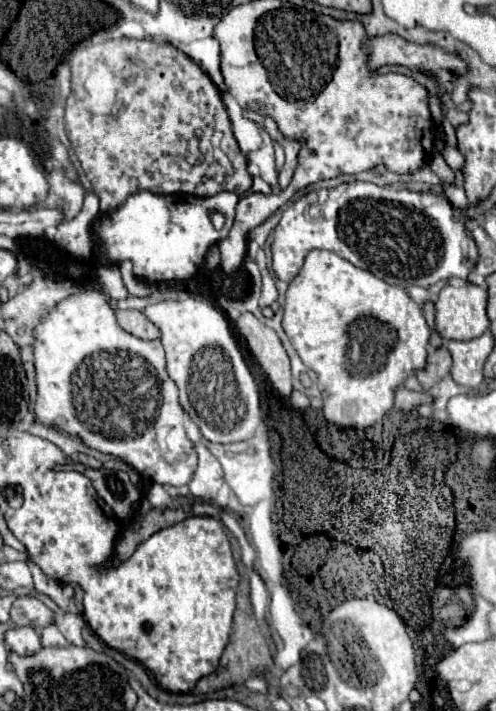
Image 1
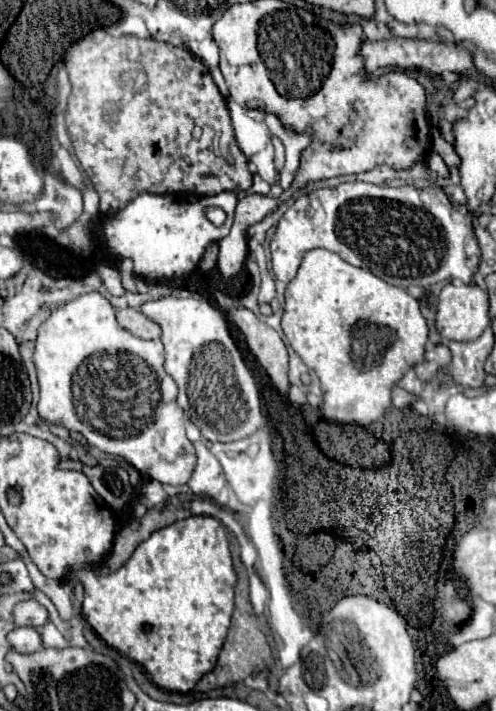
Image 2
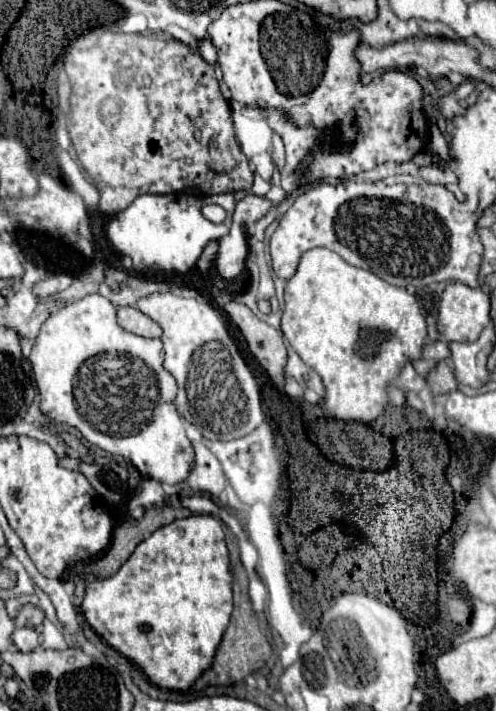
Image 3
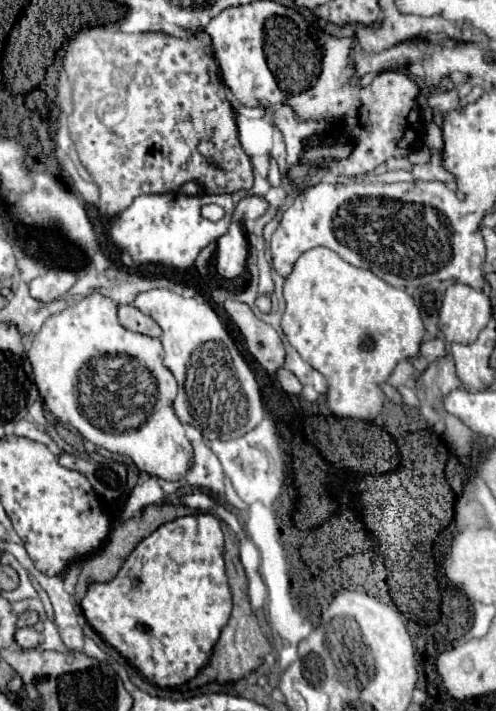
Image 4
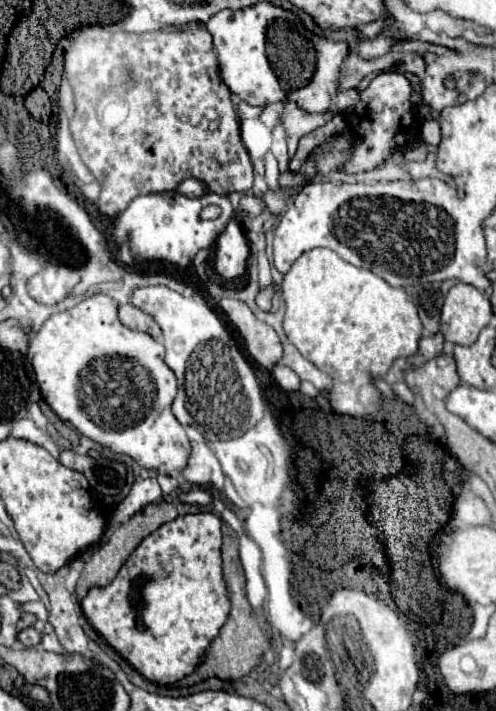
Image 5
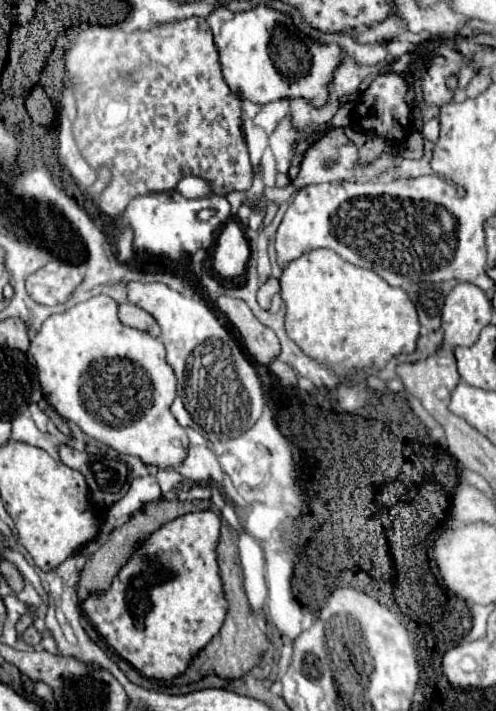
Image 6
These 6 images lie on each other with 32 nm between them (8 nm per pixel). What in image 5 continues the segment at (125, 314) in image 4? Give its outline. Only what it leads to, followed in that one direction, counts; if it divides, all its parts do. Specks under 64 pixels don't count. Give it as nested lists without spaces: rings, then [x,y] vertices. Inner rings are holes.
[[[124,304],[124,306],[120,306],[118,316],[120,316],[120,322],[122,322],[124,326],[132,328],[132,330],[146,332],[146,334],[150,334],[150,336],[154,336],[154,338],[160,336],[160,326],[156,324],[156,320],[154,320],[150,314],[146,314],[146,312],[142,312],[140,308],[136,308],[134,304]]]

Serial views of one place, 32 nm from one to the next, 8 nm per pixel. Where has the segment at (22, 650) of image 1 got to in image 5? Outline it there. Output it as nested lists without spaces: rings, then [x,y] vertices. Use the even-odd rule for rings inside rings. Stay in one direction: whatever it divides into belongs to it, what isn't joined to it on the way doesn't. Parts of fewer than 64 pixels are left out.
[[[30,626],[22,632],[18,632],[18,640],[24,644],[24,646],[38,646],[40,644],[40,634]]]

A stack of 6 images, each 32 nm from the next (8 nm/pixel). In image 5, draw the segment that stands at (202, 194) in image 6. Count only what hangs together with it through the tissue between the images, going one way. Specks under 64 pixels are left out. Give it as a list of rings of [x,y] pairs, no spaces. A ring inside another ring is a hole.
[[[186,178],[184,182],[180,182],[178,192],[188,196],[188,198],[200,198],[200,196],[208,194],[208,186],[198,178]]]

